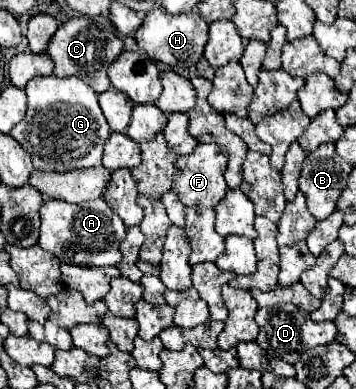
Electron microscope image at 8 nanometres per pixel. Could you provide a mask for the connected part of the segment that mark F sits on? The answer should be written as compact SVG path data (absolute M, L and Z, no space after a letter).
M199 144L197 150L193 150L187 156L179 156L175 162L175 176L173 176L173 192L179 196L179 200L187 206L205 206L205 208L215 208L225 192L227 184L223 178L227 154L217 146L217 144Z

